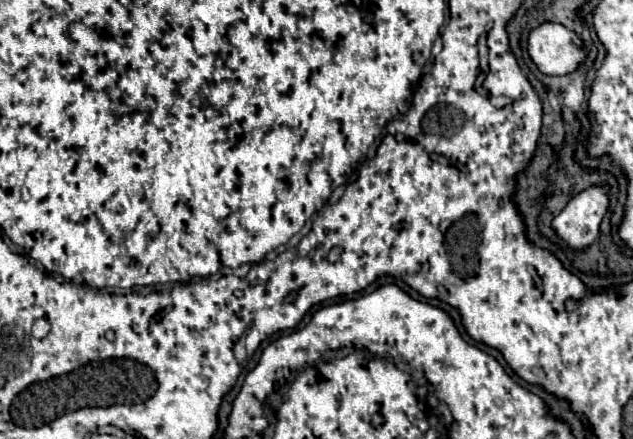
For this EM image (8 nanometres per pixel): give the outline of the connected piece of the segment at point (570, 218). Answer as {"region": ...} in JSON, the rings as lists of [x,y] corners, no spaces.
{"region":[[[591,187],[575,195],[565,209],[555,215],[551,227],[569,249],[585,251],[599,235],[601,219],[609,205],[607,187]]]}

